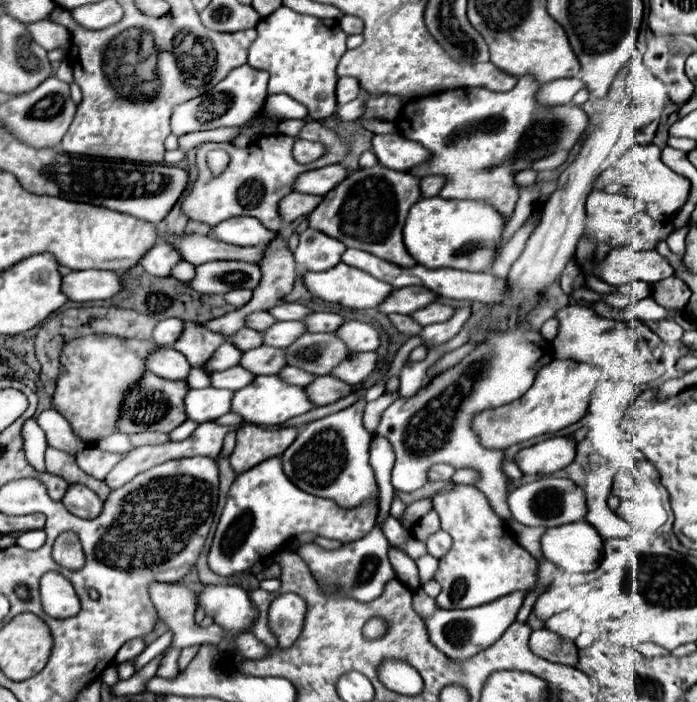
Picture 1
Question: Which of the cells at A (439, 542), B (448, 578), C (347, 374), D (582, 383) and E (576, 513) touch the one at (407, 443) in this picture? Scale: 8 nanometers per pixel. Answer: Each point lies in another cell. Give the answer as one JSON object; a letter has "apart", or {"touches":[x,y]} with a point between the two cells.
{"A":"apart","B":{"touches":[490,504]},"C":"apart","D":{"touches":[503,405]},"E":{"touches":[508,507]}}

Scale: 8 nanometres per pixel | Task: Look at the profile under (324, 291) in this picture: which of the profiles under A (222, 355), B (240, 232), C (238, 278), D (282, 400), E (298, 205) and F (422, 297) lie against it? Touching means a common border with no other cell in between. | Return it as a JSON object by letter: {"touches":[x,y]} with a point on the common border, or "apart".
{"A":"apart","B":"apart","C":"apart","D":"apart","E":"apart","F":{"touches":[384,298]}}

